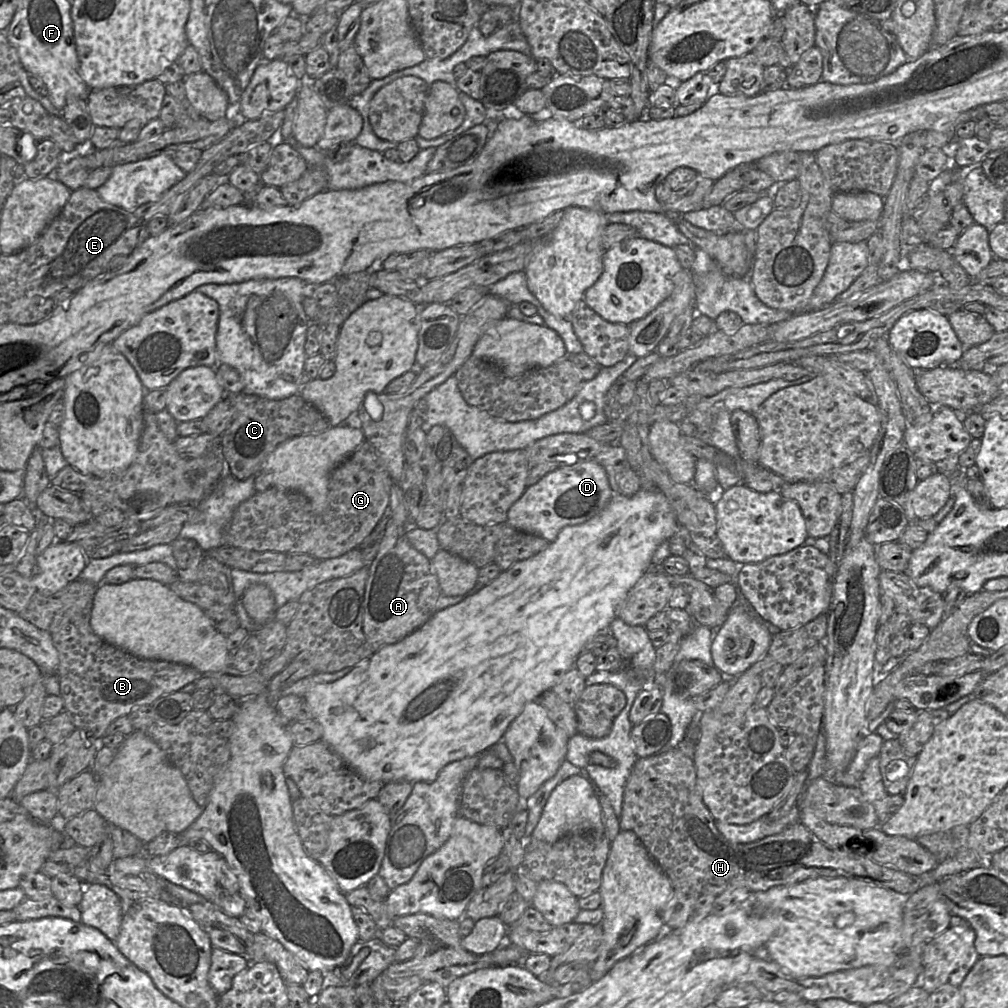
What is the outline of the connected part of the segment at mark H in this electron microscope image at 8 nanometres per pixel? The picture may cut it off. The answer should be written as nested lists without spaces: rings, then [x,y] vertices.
[[[678,747],[636,760],[624,789],[620,830],[635,832],[651,858],[668,876],[674,889],[691,887],[699,895],[719,896],[725,890],[739,887],[749,891],[766,891],[772,887],[795,884],[818,877],[857,878],[876,886],[887,887],[905,896],[920,889],[921,881],[916,879],[917,876],[911,876],[857,854],[832,848],[819,840],[800,821],[790,824],[778,834],[754,842],[728,841],[717,829],[715,819],[702,799],[693,758],[686,756]]]

